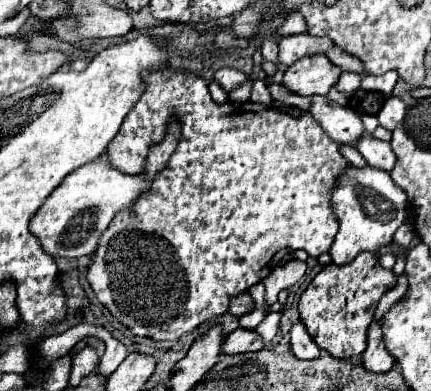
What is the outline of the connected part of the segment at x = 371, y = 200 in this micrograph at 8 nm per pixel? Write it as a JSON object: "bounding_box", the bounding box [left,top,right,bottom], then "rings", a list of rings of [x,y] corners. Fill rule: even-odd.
{"bounding_box":[330,163,406,265],"rings":[[[348,163],[332,187],[330,205],[340,225],[330,249],[332,261],[336,265],[348,265],[356,253],[378,253],[382,247],[388,247],[396,229],[406,219],[406,193],[394,185],[386,171],[374,167],[354,167]]]}

